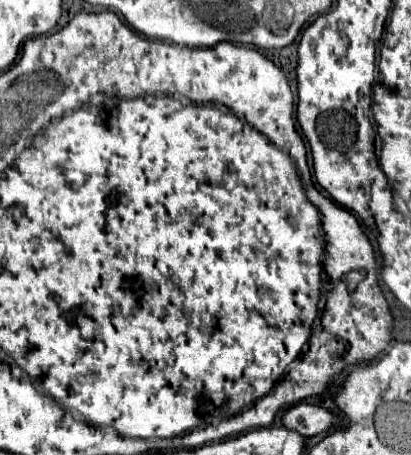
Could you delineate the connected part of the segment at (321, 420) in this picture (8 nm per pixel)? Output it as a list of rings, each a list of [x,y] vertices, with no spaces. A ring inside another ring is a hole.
[[[306,402],[288,408],[284,412],[284,416],[282,416],[284,428],[294,430],[294,432],[298,432],[298,434],[302,434],[306,438],[330,430],[336,422],[338,422],[338,418],[332,412],[328,412],[328,410],[320,408],[320,406],[306,404]]]

